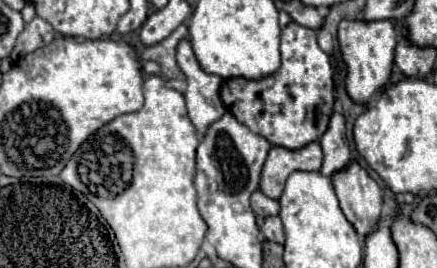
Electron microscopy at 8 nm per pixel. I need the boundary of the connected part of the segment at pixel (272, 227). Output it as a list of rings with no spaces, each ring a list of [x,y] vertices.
[[[277,216],[275,218],[265,218],[265,224],[261,228],[261,234],[265,236],[265,240],[277,242],[277,244],[283,244],[285,242],[283,226],[281,226],[281,220]]]

